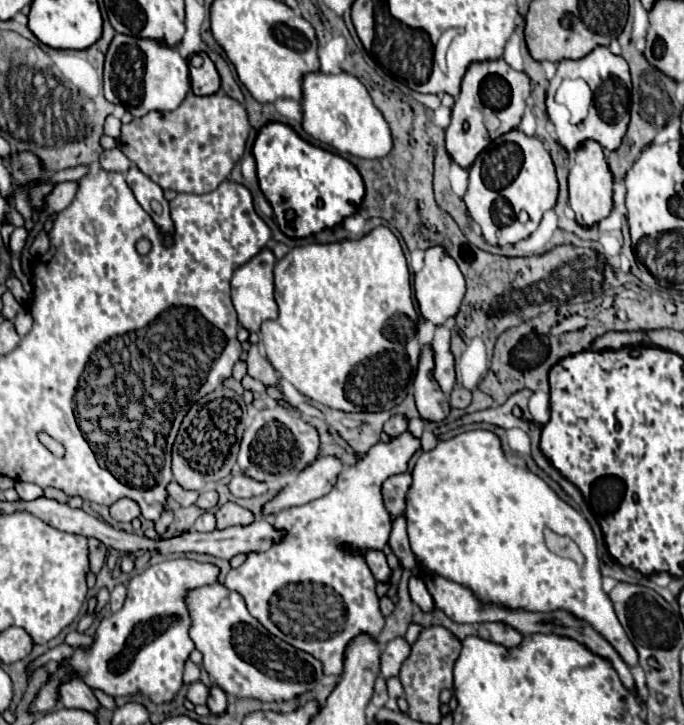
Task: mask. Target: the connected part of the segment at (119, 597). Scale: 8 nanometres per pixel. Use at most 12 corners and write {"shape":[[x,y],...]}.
{"shape":[[123,584],[111,592],[111,612],[117,612],[127,596]]}

